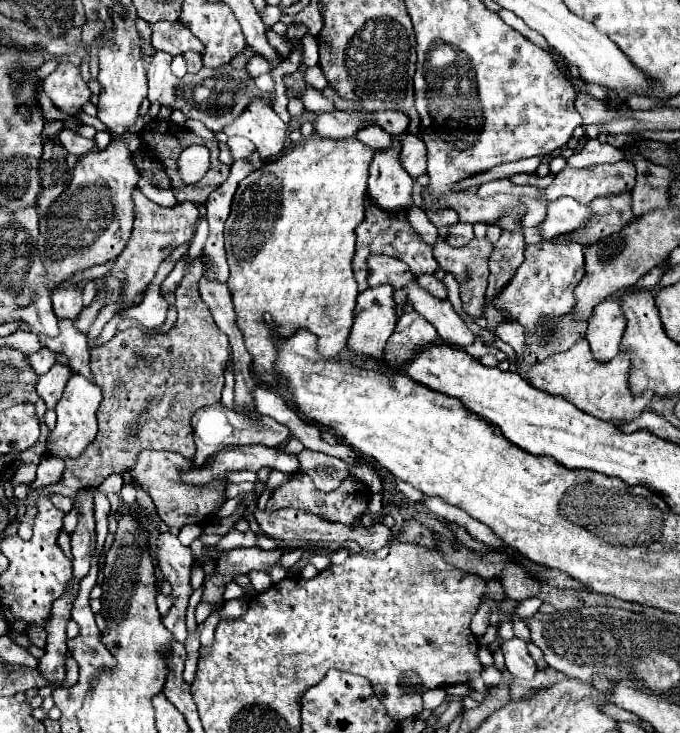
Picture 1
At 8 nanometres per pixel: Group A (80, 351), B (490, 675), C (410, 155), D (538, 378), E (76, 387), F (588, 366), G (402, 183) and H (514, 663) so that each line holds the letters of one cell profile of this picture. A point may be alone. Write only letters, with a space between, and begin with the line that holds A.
A
B
C
D F
E
G
H

